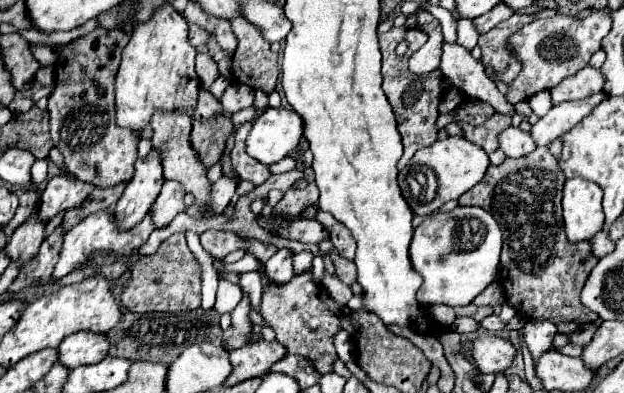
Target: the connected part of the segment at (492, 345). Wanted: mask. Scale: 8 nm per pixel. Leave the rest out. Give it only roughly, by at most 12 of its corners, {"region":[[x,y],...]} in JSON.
{"region":[[492,333],[470,339],[482,373],[514,363],[512,343]]}

